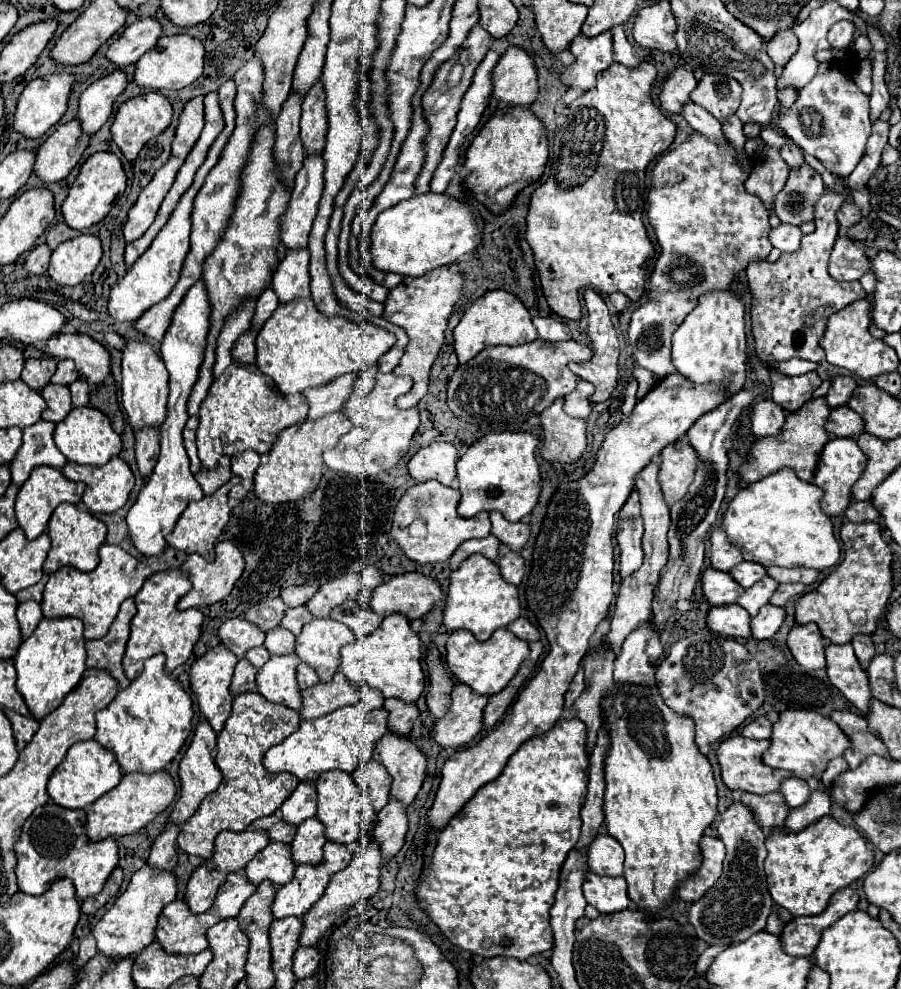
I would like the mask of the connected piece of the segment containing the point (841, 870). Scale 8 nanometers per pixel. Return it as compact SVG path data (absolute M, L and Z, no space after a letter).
M821 817L819 821L807 825L799 833L781 833L779 829L771 829L771 835L767 837L767 851L769 855L765 859L765 875L767 875L769 893L779 907L785 907L795 917L797 915L819 915L819 911L827 907L835 891L849 887L861 875L869 873L875 861L873 851L867 847L867 839L857 829L837 823L833 817Z

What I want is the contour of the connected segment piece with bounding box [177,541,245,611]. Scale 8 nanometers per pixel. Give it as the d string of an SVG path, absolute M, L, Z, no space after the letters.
M221 541L221 543L217 543L213 563L211 563L211 561L205 561L205 559L203 559L201 555L197 555L197 553L189 555L179 569L189 577L189 581L191 581L193 587L191 587L191 591L189 591L187 595L183 595L183 597L179 599L177 607L183 611L183 609L205 607L205 605L213 605L213 603L223 601L223 599L231 593L231 589L233 589L235 581L239 579L239 575L243 573L243 567L245 567L243 555L241 555L241 551L239 551L231 541Z

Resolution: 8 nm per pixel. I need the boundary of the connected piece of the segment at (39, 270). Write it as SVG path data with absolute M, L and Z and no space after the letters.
M37 245L27 255L23 267L27 269L29 275L43 275L49 267L49 257L51 257L51 249L47 245Z

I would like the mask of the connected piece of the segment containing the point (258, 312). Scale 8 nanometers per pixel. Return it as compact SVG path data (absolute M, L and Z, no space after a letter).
M267 289L259 295L257 299L257 309L255 309L255 317L253 317L253 323L257 329L263 327L263 323L271 317L271 313L277 309L277 295L273 289Z

